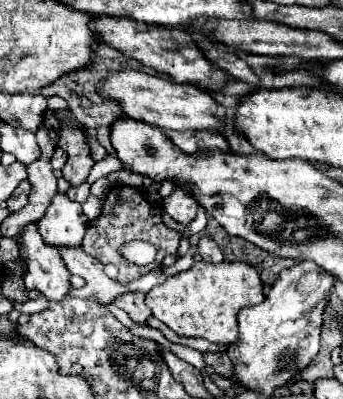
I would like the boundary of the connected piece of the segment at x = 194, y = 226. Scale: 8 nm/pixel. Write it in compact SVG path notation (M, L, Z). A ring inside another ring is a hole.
M199 207L196 218L186 225L187 231L191 235L197 234L206 228L207 222L207 213L203 208Z

